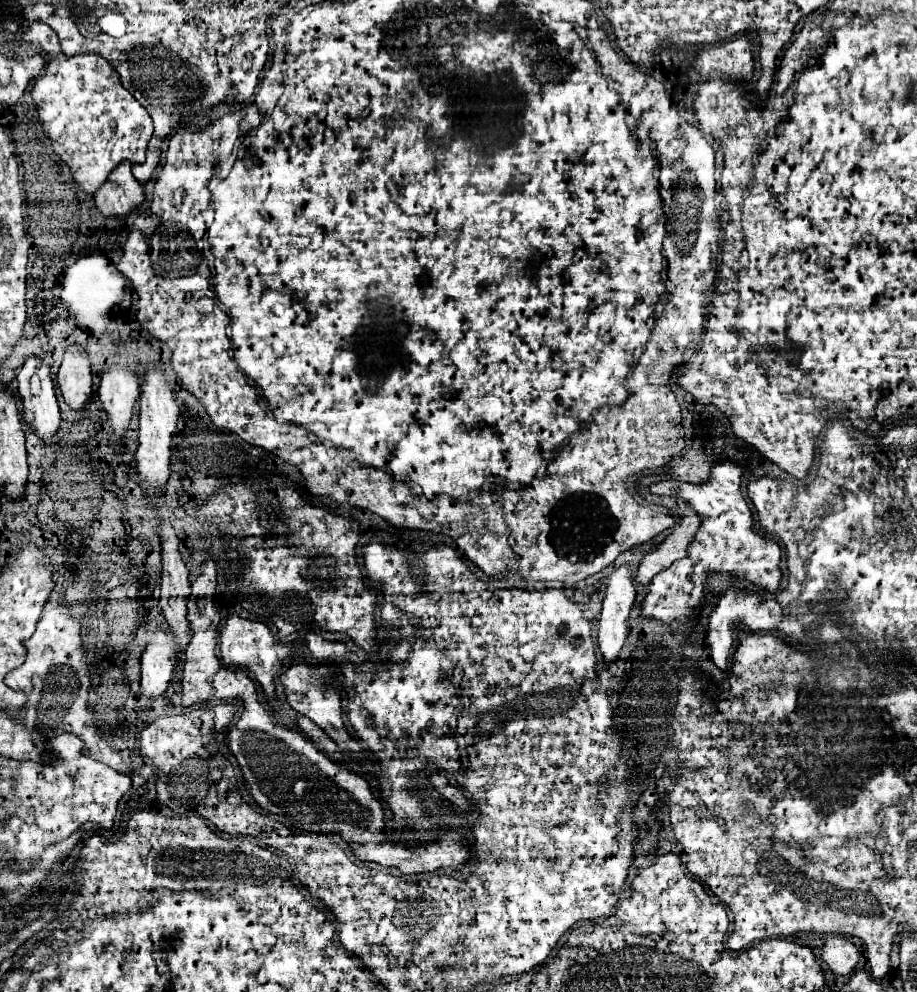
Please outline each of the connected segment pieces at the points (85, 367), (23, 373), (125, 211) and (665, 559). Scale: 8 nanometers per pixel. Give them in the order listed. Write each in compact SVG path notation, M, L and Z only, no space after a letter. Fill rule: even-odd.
M72 344L58 370L58 388L72 410L84 410L92 396L92 376L88 354L80 344Z
M28 358L16 376L16 382L24 406L24 422L44 444L54 442L54 436L60 430L60 408L48 364L40 358Z
M122 162L102 184L102 188L94 194L96 208L102 216L110 218L126 218L144 202L144 188L132 176L132 164Z
M682 518L680 524L672 530L672 534L654 552L648 552L640 560L634 576L636 584L648 586L658 572L672 566L672 562L684 558L686 548L692 542L698 528L700 528L700 518Z

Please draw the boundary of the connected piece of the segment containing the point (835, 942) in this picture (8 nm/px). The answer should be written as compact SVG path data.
M832 936L822 948L822 960L834 974L852 974L860 964L860 952L844 936Z

